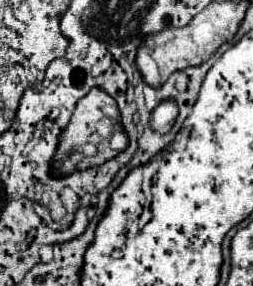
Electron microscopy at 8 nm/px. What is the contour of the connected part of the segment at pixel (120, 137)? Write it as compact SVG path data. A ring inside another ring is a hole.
M116 130L110 139L110 147L115 151L121 152L128 146L128 137L124 130Z

